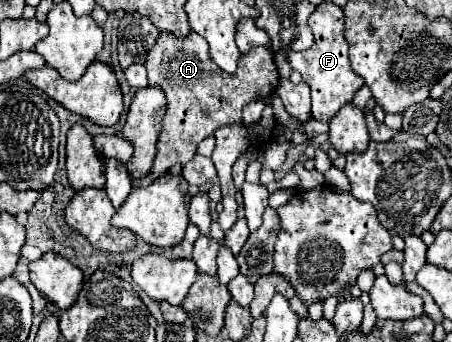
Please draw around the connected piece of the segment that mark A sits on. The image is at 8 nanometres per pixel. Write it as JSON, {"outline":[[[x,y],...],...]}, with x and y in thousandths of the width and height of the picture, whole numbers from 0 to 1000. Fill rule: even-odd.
{"outline":[[[356,94],[343,135],[325,158],[321,199],[330,216],[330,246],[361,257],[369,281],[369,327],[361,345],[361,386],[347,415],[338,497],[321,526],[303,526],[303,544],[330,538],[392,474],[418,474],[445,409],[471,398],[485,368],[533,357],[533,327],[551,298],[586,292],[617,251],[617,211],[595,140],[560,135],[551,152],[533,158],[524,211],[502,216],[467,175],[454,111],[431,94],[418,94],[409,111]]]}

